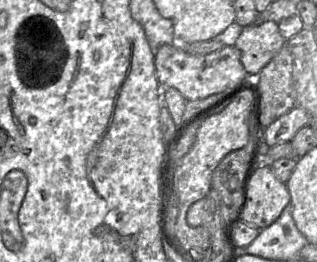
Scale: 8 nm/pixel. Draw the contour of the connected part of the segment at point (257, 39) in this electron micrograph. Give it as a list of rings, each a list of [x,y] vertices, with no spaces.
[[[259,21],[241,28],[238,32],[231,32],[232,44],[240,51],[240,59],[248,77],[257,77],[268,62],[286,45],[286,40],[281,35],[278,24],[273,21]]]

